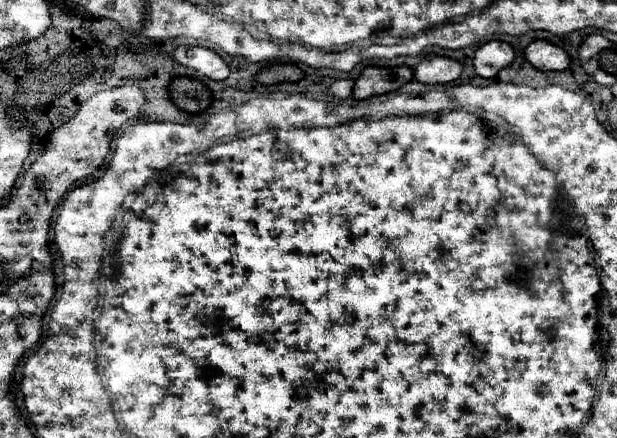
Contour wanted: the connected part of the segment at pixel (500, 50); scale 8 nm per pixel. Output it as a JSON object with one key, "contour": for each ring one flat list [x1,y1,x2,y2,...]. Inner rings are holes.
{"contour":[[491,40,475,52,473,66,481,78,493,78,501,68,509,66,513,58,515,58,515,52,507,42]]}

